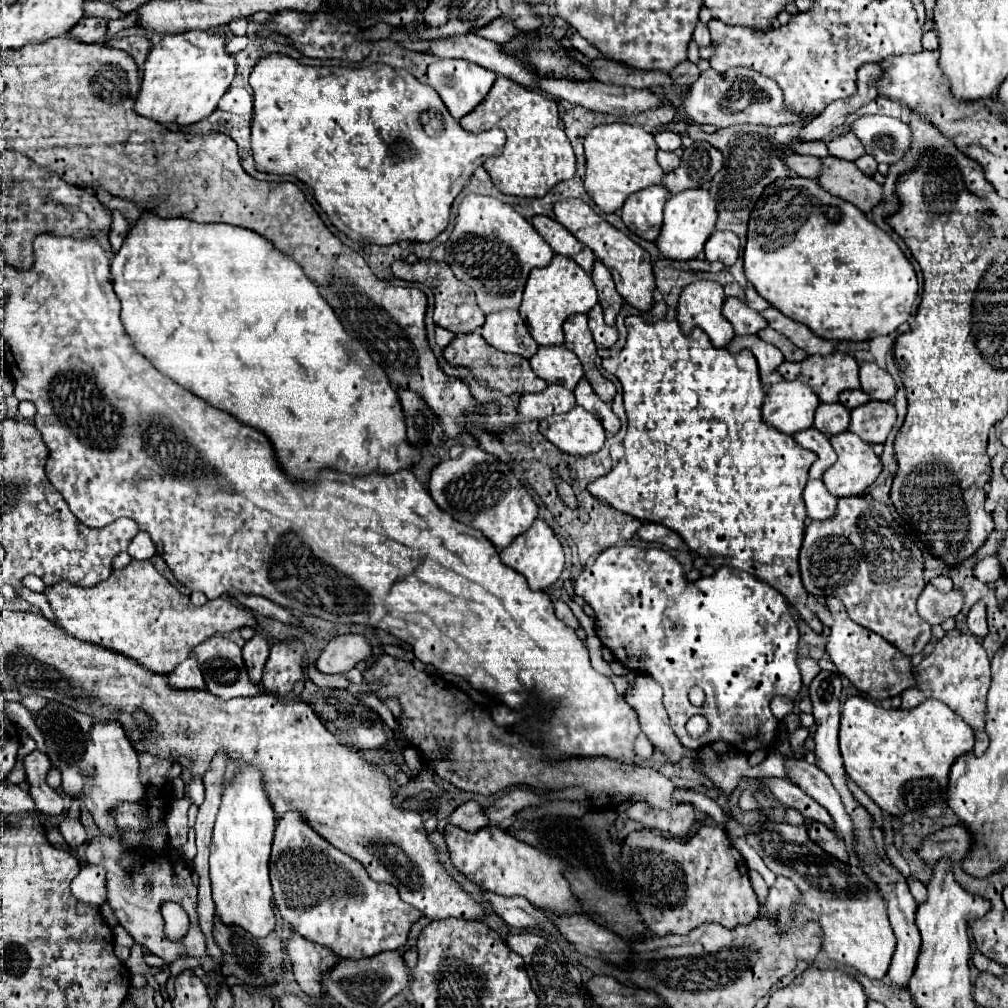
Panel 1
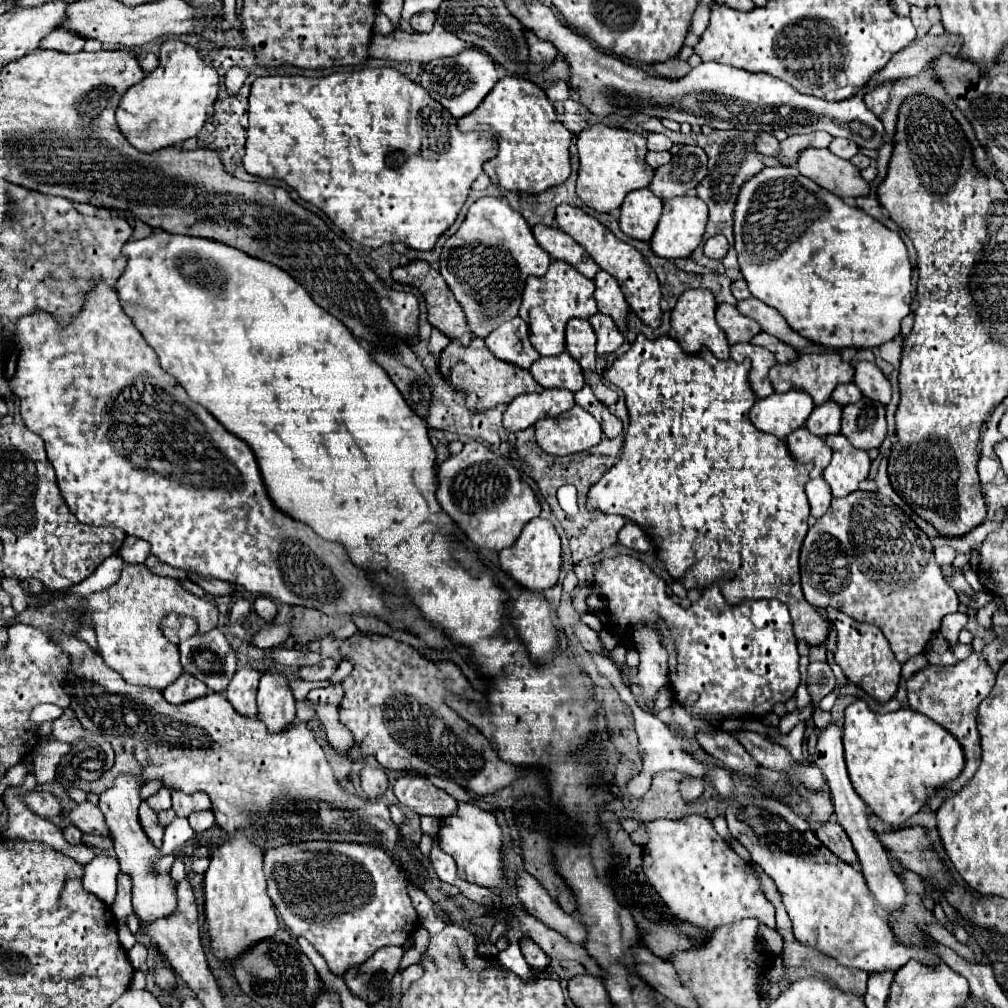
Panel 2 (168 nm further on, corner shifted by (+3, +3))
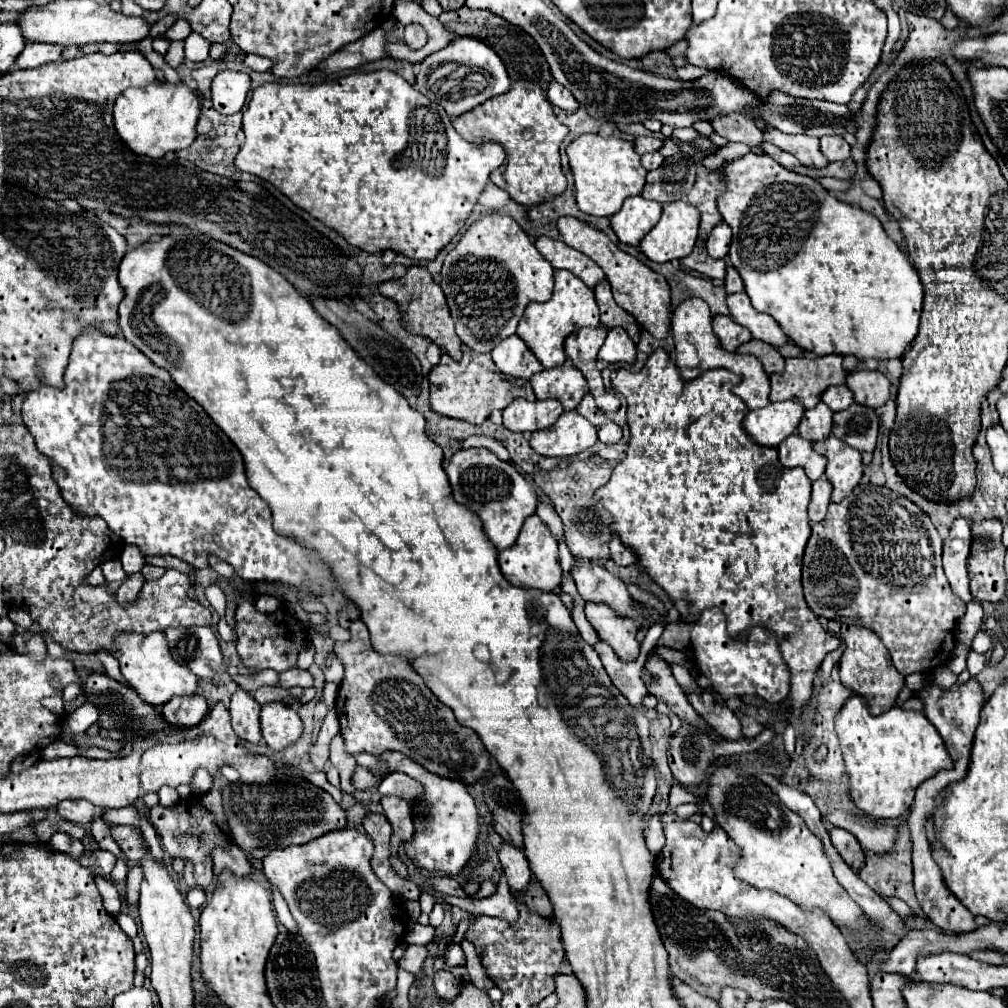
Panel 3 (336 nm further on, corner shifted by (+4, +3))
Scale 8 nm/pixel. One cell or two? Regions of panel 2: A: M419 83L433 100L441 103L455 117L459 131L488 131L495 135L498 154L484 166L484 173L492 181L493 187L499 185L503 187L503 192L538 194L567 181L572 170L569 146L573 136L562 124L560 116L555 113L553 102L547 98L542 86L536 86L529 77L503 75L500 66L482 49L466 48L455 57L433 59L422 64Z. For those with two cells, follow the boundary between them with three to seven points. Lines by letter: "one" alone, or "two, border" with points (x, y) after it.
A: two, border (503, 75), (473, 110), (456, 120)

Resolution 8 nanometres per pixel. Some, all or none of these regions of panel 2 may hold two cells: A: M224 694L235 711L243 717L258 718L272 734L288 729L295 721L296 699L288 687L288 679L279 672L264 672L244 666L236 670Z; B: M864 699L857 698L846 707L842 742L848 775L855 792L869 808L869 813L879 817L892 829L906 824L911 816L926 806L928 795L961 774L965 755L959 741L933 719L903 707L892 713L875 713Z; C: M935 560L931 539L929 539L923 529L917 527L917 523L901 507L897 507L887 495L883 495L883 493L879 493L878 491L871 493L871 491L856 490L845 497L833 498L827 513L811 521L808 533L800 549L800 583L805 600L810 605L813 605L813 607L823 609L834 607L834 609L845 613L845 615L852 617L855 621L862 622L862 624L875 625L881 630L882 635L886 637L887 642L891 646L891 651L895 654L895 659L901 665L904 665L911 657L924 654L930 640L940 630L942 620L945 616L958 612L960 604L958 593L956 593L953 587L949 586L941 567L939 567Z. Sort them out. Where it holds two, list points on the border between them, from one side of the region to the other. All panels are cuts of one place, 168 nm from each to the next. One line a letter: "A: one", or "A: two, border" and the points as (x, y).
A: two, border (261, 671), (255, 697), (257, 705), (256, 717)
B: one
C: one

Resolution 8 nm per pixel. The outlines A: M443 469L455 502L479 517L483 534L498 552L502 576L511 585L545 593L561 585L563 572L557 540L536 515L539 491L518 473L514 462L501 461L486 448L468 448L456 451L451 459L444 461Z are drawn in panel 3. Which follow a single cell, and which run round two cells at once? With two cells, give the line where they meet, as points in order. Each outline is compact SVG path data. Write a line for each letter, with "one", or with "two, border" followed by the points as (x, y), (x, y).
A: two, border (535, 514), (531, 514), (523, 521), (513, 545), (503, 548), (498, 552)

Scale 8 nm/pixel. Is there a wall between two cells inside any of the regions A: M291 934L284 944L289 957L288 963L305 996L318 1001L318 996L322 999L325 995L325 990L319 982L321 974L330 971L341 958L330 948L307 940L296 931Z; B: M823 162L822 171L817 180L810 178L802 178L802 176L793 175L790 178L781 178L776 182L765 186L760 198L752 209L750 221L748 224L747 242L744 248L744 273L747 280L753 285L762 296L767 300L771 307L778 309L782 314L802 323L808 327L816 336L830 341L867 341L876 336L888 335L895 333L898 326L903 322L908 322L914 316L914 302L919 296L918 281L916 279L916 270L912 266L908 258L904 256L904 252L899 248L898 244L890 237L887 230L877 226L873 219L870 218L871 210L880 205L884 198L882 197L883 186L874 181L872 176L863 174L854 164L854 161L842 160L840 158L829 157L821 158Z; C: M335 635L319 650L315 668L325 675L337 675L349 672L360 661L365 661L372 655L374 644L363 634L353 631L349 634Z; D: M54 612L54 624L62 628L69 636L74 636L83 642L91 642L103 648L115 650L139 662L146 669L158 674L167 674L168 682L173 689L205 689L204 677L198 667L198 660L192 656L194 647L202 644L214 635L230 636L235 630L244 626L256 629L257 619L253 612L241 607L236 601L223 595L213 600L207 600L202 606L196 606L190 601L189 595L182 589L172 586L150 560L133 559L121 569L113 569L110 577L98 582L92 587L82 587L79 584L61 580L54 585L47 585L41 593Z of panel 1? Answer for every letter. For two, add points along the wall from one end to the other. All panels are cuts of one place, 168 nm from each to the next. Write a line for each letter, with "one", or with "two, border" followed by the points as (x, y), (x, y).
A: one
B: two, border (817, 180), (824, 189), (837, 197), (850, 201), (869, 216)
C: one
D: two, border (191, 655), (178, 665), (167, 675)

